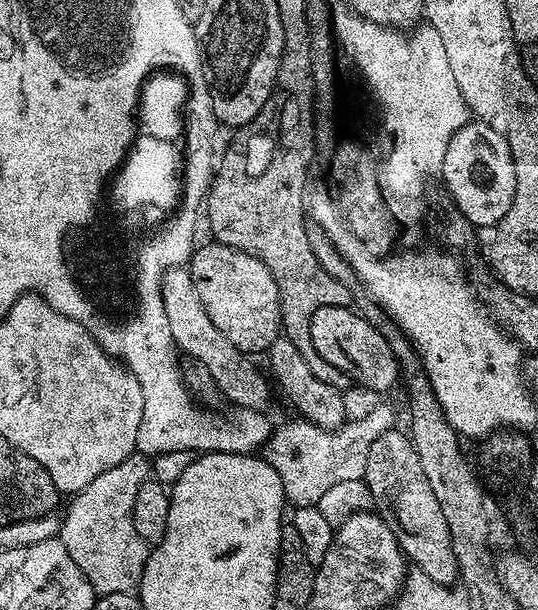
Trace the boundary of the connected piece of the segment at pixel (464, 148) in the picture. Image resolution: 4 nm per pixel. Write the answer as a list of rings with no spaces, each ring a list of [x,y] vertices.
[[[472,119],[449,138],[441,180],[447,183],[447,192],[455,199],[454,207],[472,226],[494,229],[505,218],[509,206],[513,206],[517,187],[509,142],[491,124]]]

